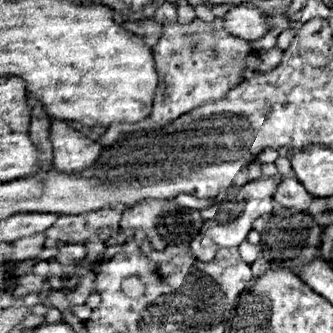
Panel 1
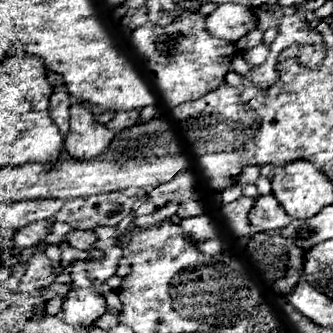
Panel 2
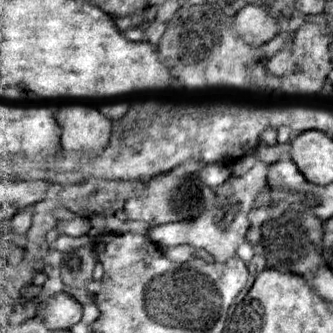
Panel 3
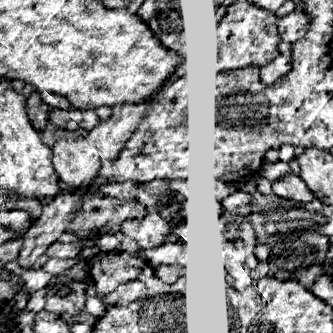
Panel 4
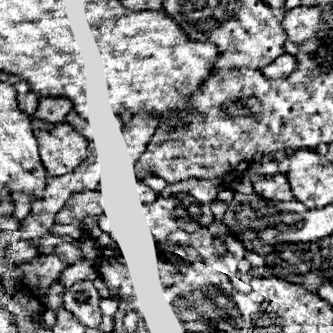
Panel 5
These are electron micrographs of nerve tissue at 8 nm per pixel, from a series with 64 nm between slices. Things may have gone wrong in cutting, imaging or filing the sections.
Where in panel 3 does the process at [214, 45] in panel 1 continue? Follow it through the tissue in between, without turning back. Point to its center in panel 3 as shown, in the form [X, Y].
[212, 67]

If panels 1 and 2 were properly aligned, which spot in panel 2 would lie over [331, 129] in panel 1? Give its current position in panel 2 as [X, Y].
[318, 147]

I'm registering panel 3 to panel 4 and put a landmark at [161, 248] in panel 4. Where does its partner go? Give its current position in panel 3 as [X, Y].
[167, 228]

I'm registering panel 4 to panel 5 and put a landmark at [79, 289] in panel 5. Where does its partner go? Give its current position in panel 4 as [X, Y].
[64, 291]

